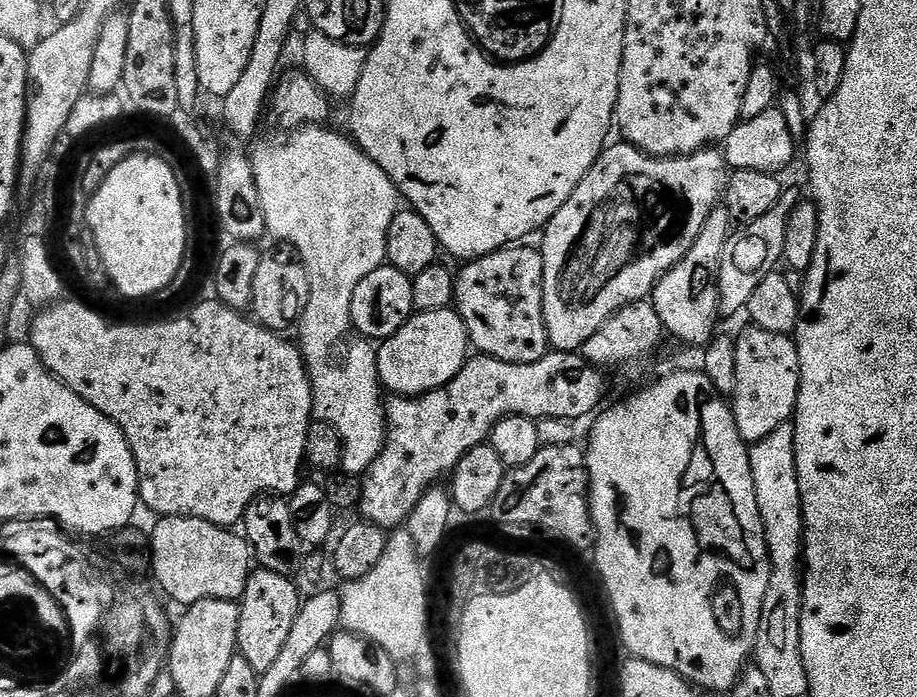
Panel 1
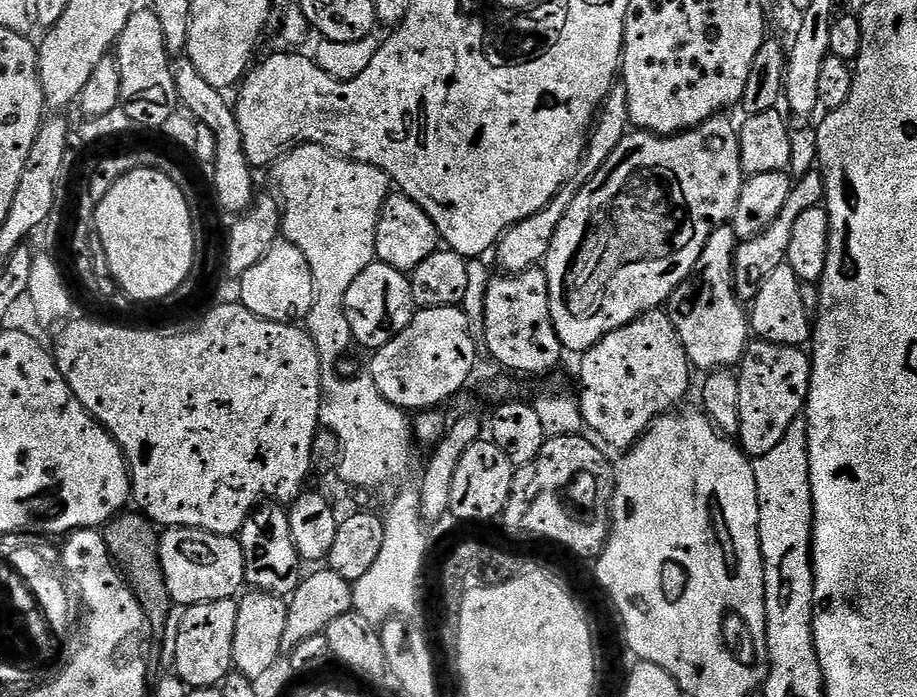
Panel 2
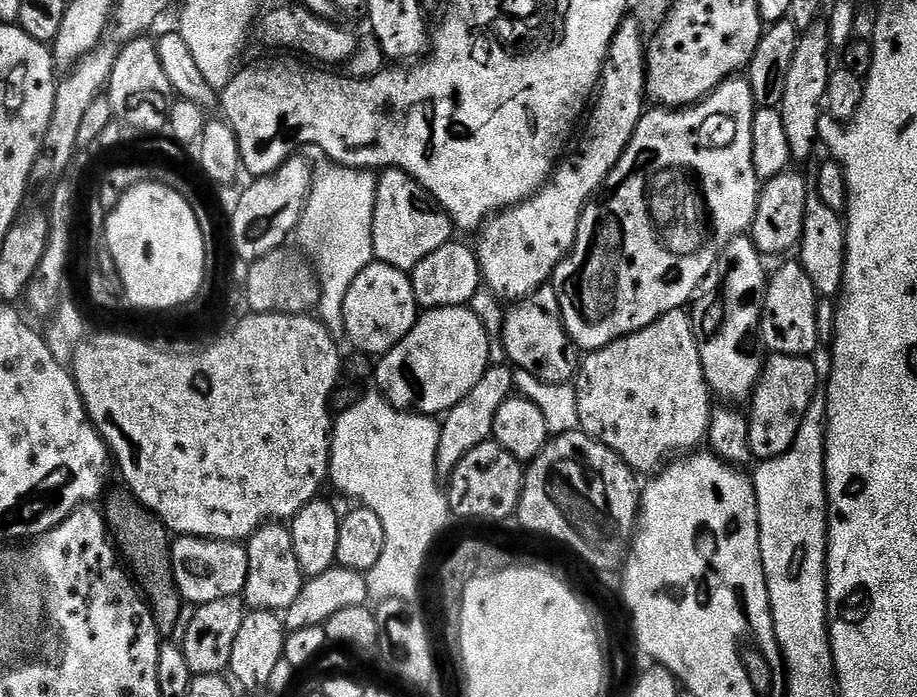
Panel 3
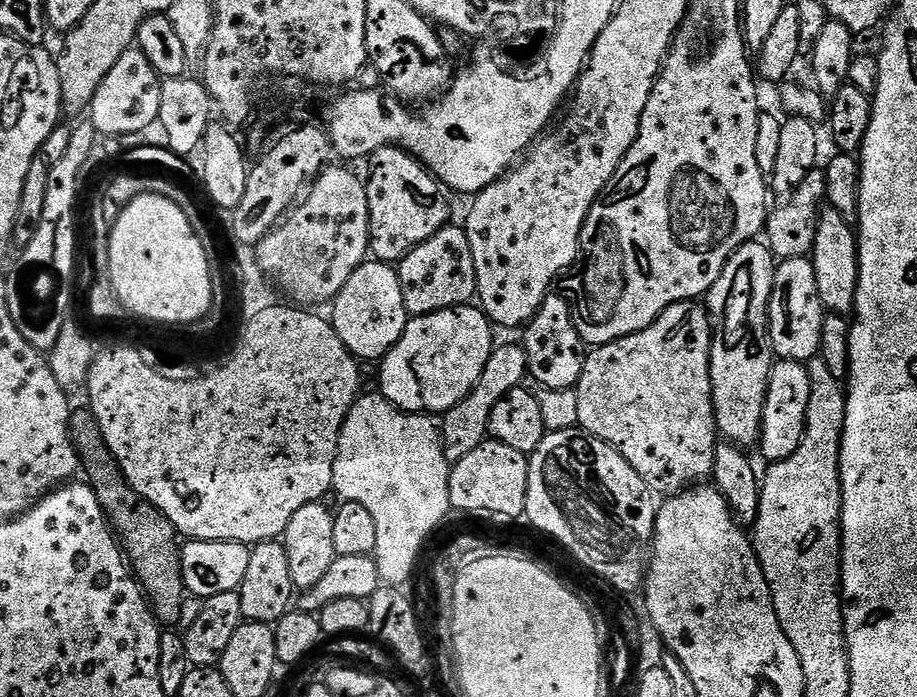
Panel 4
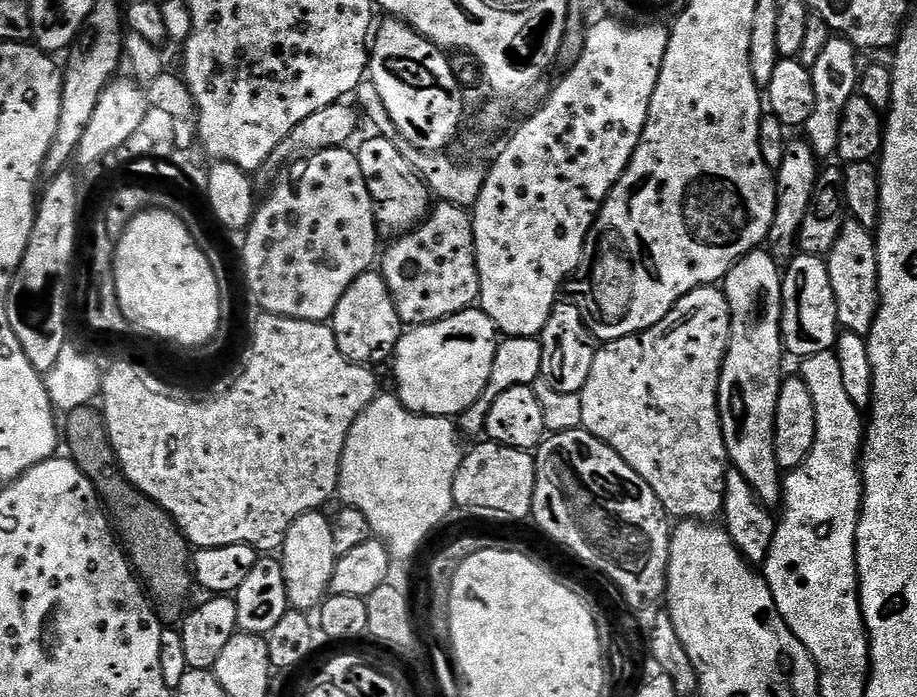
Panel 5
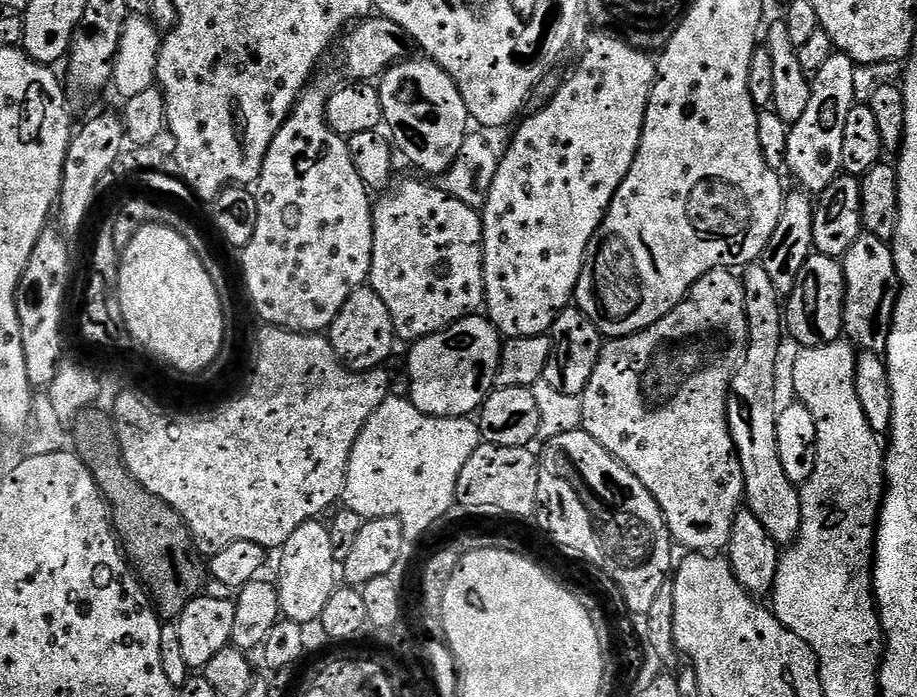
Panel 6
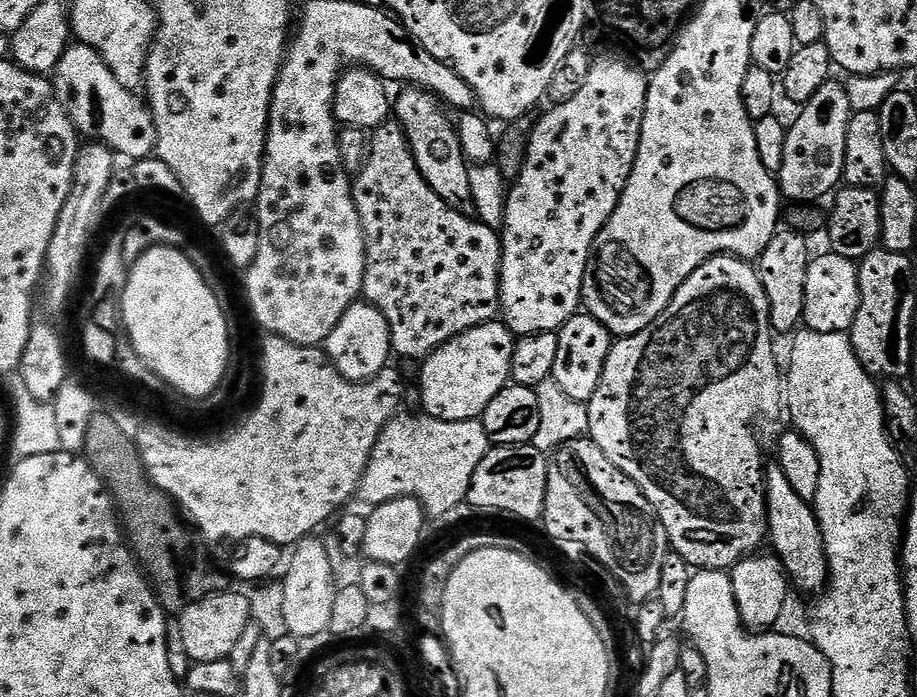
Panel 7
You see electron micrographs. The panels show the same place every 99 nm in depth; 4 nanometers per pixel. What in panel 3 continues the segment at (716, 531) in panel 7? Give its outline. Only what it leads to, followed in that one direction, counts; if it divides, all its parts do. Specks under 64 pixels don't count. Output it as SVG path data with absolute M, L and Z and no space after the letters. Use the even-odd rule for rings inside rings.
M684 308L670 310L650 326L587 353L579 365L574 383L580 428L587 436L593 436L617 452L637 474L655 474L677 454L691 453L707 441L714 396L702 370L696 327Z

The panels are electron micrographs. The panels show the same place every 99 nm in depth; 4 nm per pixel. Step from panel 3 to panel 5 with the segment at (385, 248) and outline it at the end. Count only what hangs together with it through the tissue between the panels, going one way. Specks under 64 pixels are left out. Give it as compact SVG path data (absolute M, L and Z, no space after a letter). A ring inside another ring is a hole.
M372 134L355 149L355 154L358 166L362 166L362 178L366 178L366 190L370 190L372 205L376 207L376 227L381 237L405 236L428 219L434 207L433 192L415 168L402 158L394 143L379 134Z

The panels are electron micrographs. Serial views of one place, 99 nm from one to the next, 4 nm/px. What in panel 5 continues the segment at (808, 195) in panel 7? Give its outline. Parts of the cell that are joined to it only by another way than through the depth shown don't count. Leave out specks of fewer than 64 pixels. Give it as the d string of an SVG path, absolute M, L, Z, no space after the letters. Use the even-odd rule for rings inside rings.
M841 36L829 37L826 48L818 56L818 61L811 68L812 85L814 86L814 110L810 118L805 120L805 137L817 157L832 156L838 144L839 127L842 120L842 111L846 108L846 103L857 93L859 87L860 65L856 62L858 56L849 40Z

